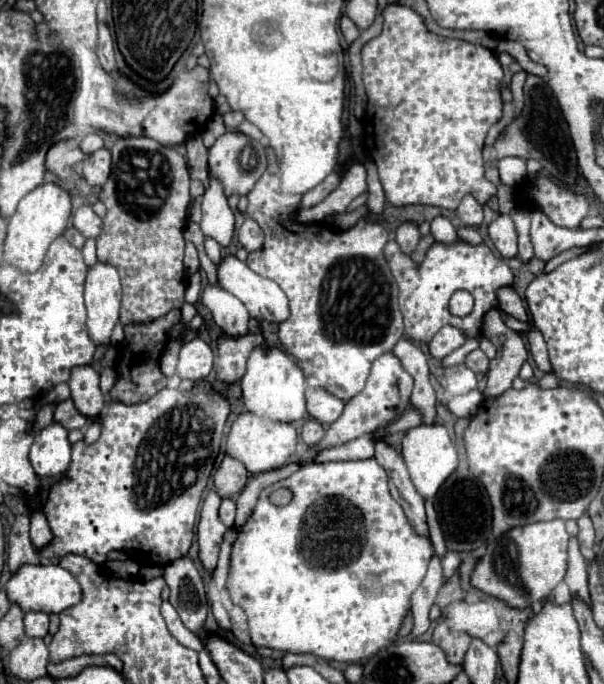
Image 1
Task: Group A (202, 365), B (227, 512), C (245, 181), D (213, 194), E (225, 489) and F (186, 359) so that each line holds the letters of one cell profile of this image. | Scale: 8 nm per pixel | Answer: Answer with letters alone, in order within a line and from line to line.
A F
B
C
D
E

